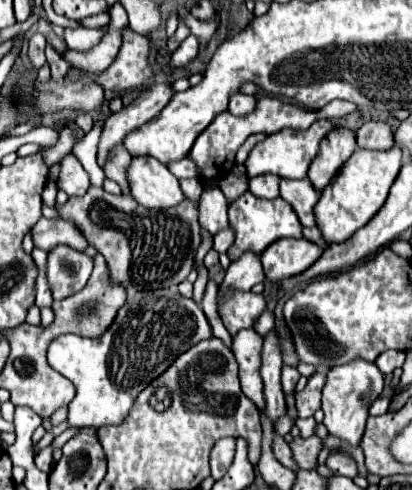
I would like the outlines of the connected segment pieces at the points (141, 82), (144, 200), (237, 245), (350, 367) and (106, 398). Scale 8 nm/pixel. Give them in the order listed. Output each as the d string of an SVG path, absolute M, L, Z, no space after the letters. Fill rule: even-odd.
M124 28L118 56L108 70L94 76L96 84L110 92L128 92L140 86L148 86L154 78L154 70L148 60L150 50L152 42L146 36L140 36L130 28Z
M132 158L128 180L134 200L148 210L168 210L186 198L178 178L154 158Z
M246 192L240 198L236 198L234 202L230 202L228 218L230 218L232 228L236 230L236 240L228 250L230 260L238 260L240 254L244 254L244 252L262 254L264 248L268 248L272 242L276 242L280 238L300 238L302 236L300 220L296 218L292 206L282 198L260 200L252 192Z
M354 358L348 364L334 366L328 370L326 384L322 390L322 410L324 410L324 426L330 436L344 440L350 446L358 446L364 434L368 408L380 396L384 388L384 376L374 362L366 362L362 358Z
M176 288L148 290L136 298L130 298L126 302L126 306L120 310L120 314L128 314L126 322L134 320L132 324L136 328L114 328L114 324L112 324L112 328L106 330L106 334L100 336L98 340L86 340L86 338L70 340L70 334L64 334L64 336L58 336L56 340L52 340L52 344L48 346L48 364L52 364L54 370L58 370L66 378L70 378L70 382L76 386L76 396L68 404L68 420L66 422L70 428L98 430L102 426L122 424L126 420L134 400L138 398L138 394L154 378L164 374L168 370L168 366L184 350L190 350L200 340L206 340L212 336L210 324L204 316L202 308L192 298L184 298Z

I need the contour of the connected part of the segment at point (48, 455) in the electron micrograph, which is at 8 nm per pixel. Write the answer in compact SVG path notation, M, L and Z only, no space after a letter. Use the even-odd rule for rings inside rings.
M50 445L48 448L44 448L38 456L36 456L36 466L42 470L42 472L50 472L52 470L52 448L50 448Z

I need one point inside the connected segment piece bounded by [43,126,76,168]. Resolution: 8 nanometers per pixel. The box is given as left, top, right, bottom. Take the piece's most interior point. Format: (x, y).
(66, 141)

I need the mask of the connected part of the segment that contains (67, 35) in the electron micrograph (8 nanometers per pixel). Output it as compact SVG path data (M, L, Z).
M78 28L78 30L64 30L64 42L68 48L74 50L88 50L94 44L98 44L98 40L104 36L102 30L88 30L88 28Z

